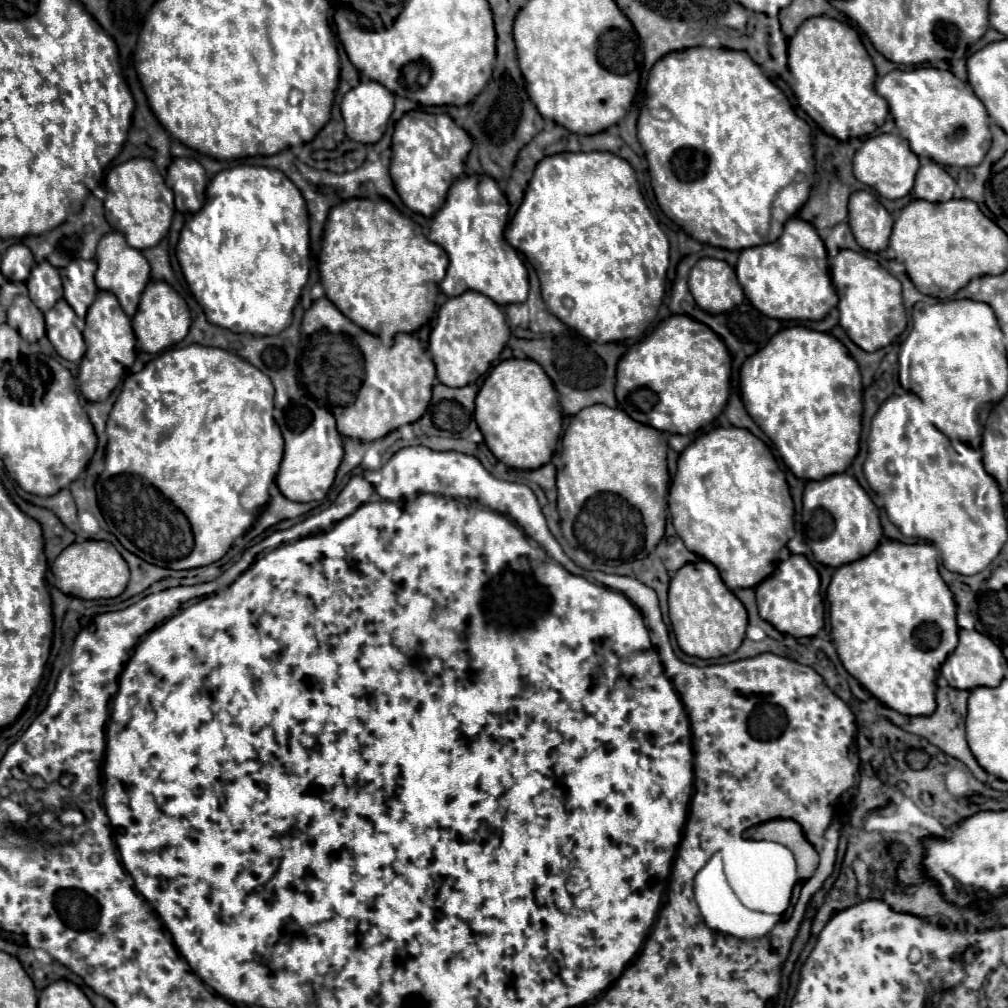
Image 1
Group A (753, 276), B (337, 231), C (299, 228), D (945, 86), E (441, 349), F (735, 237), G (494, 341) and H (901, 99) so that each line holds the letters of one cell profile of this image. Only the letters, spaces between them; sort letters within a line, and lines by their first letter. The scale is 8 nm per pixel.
A
B
C
D H
E G
F

